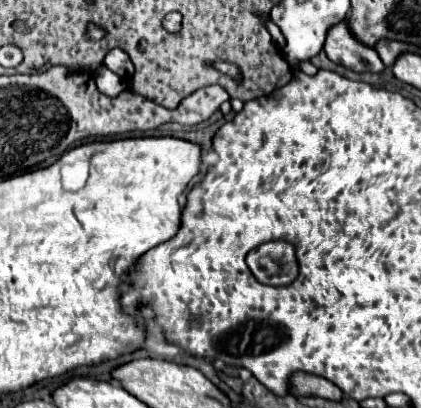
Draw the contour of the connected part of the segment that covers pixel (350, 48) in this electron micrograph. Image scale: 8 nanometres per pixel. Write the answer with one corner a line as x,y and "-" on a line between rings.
340,21
338,25
332,25
332,29
326,35
324,51
330,61
340,63
352,71
374,71
380,73
384,69
384,63
380,61
378,53
372,47
366,47
360,43
352,33
346,21

